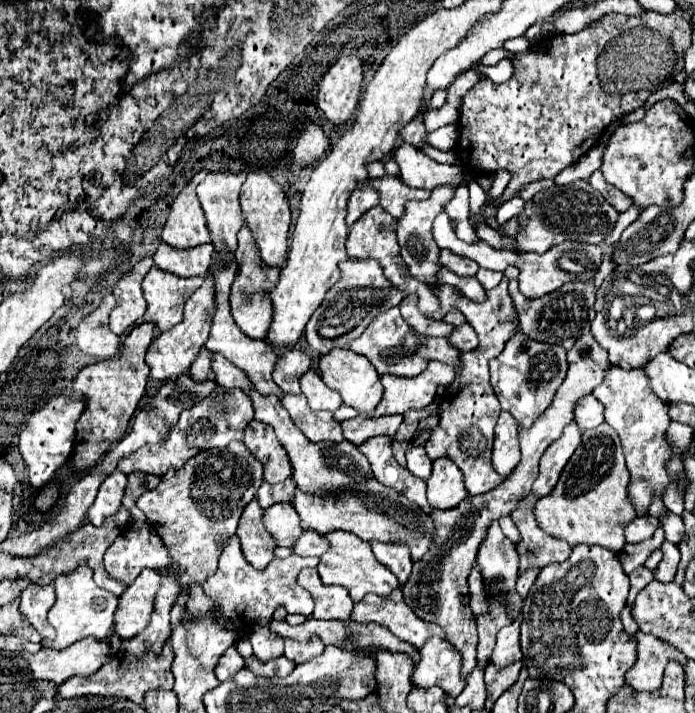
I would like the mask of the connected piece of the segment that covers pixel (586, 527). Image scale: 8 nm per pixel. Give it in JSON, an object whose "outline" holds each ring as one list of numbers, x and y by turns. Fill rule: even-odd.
{"outline":[[605,425,599,427,599,431,607,433,597,433,593,439,589,439,587,449,581,439,581,445,565,465,555,489,537,501,535,517,545,533,563,539,569,545,601,545,617,553,625,545,625,525,637,515,635,507,631,507,631,501,627,499,629,471,625,467,619,437,609,433,609,427]]}

